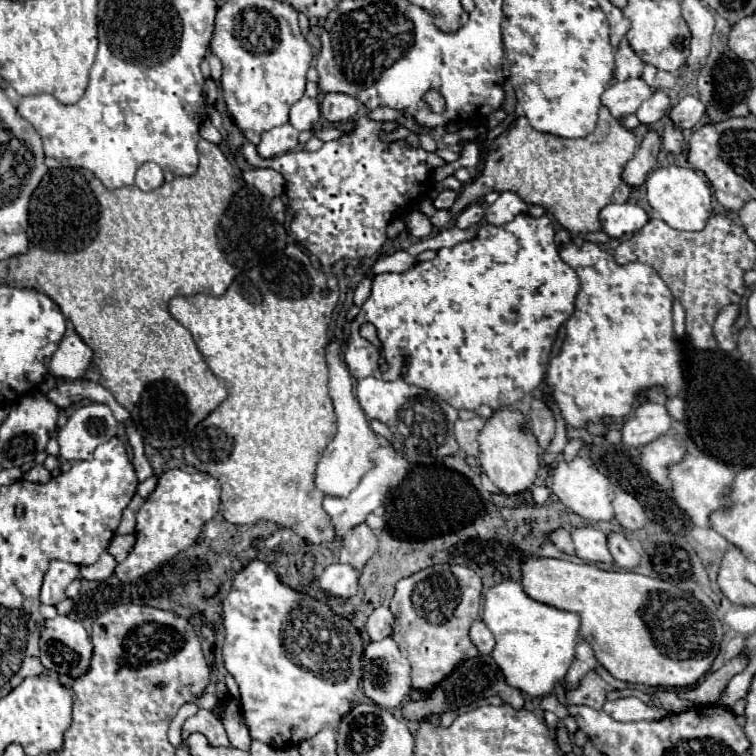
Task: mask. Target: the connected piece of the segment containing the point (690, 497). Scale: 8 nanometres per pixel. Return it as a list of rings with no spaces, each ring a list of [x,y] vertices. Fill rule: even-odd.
[[[687,453],[683,461],[675,463],[675,467],[669,467],[669,479],[673,485],[675,503],[691,517],[691,521],[697,527],[709,527],[709,515],[729,505],[729,499],[723,497],[723,489],[733,483],[735,473],[717,459],[707,459],[707,457],[697,457],[693,453]]]

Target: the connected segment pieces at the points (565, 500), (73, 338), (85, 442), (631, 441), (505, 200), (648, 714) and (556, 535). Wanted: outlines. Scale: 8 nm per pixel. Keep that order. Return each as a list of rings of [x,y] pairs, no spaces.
[[[579,455],[573,461],[557,463],[555,473],[551,477],[551,489],[567,509],[575,511],[577,515],[581,515],[585,519],[591,519],[591,521],[611,521],[613,519],[609,479]]]
[[[77,333],[65,335],[49,363],[49,373],[53,377],[75,381],[85,373],[87,365],[91,363],[91,357],[93,351],[89,349],[87,343],[83,343],[83,339]]]
[[[87,403],[75,409],[67,423],[59,429],[59,455],[65,461],[93,459],[97,445],[113,439],[117,421],[103,403]]]
[[[645,401],[641,403],[635,413],[625,421],[621,429],[621,441],[629,447],[643,447],[665,435],[671,427],[671,417],[663,405]]]
[[[505,191],[499,195],[499,199],[493,205],[489,205],[485,219],[491,225],[505,225],[513,221],[515,215],[523,215],[523,213],[527,213],[527,205],[515,193]]]
[[[625,697],[625,699],[615,699],[615,701],[607,701],[603,705],[603,711],[613,717],[615,721],[657,721],[663,719],[667,715],[665,709],[661,707],[649,707],[647,703],[643,703],[641,699],[635,697]]]
[[[555,529],[555,531],[551,531],[549,537],[551,537],[551,541],[555,543],[555,547],[557,547],[559,551],[563,551],[563,553],[567,553],[567,555],[573,555],[573,553],[575,553],[569,531],[565,531],[565,529]]]

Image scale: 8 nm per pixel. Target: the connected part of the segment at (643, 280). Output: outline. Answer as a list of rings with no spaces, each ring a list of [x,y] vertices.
[[[573,237],[571,243],[565,245],[559,253],[561,259],[571,269],[575,269],[581,279],[581,289],[575,297],[575,313],[565,323],[567,337],[563,341],[561,353],[551,359],[547,369],[547,385],[559,409],[563,411],[567,427],[579,429],[591,421],[597,423],[601,417],[621,419],[631,411],[635,395],[655,385],[661,385],[667,395],[679,395],[679,391],[685,387],[681,351],[673,335],[673,295],[663,279],[649,265],[615,263],[613,255],[583,237]]]

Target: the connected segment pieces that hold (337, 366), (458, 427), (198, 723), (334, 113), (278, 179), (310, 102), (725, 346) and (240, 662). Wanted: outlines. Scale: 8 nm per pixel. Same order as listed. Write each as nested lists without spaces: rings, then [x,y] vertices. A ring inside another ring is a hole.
[[[339,341],[329,343],[327,347],[327,365],[329,365],[329,389],[331,389],[331,399],[335,405],[335,413],[337,413],[337,435],[333,437],[333,441],[327,445],[327,449],[323,451],[323,457],[317,465],[315,471],[315,485],[323,495],[331,495],[331,497],[347,497],[357,485],[359,479],[371,471],[371,451],[375,451],[375,447],[379,447],[377,435],[373,433],[373,429],[369,427],[369,421],[363,413],[363,409],[359,407],[359,401],[353,395],[353,383],[351,383],[351,375],[339,355]]]
[[[473,417],[469,421],[457,421],[455,423],[455,439],[459,443],[459,449],[465,453],[465,455],[471,455],[471,457],[479,457],[479,443],[477,443],[477,435],[479,431],[483,429],[485,425],[485,419],[481,417]]]
[[[199,709],[197,715],[189,717],[183,725],[183,739],[189,735],[189,733],[203,733],[211,745],[229,745],[229,739],[227,739],[227,733],[223,729],[223,723],[221,719],[213,713],[213,711],[207,711],[207,709]]]
[[[325,93],[321,99],[321,115],[333,123],[339,125],[339,121],[349,121],[355,117],[359,109],[359,101],[345,93]]]
[[[249,169],[243,173],[249,185],[255,185],[265,197],[279,197],[285,191],[285,179],[275,169]]]
[[[301,97],[289,111],[289,123],[297,131],[309,131],[319,123],[319,101],[311,97]]]
[[[735,303],[733,305],[727,305],[719,313],[719,317],[715,321],[715,339],[717,339],[719,349],[725,351],[725,353],[729,353],[729,351],[735,349],[735,339],[733,339],[731,327],[733,327],[733,323],[737,319],[737,313],[739,313],[739,307]]]
[[[255,559],[237,573],[233,589],[223,601],[223,625],[223,663],[239,685],[241,709],[253,739],[271,747],[299,745],[301,741],[311,739],[323,727],[335,729],[351,711],[353,695],[359,687],[363,671],[363,639],[359,631],[349,619],[333,613],[329,605],[283,585],[267,563]]]

